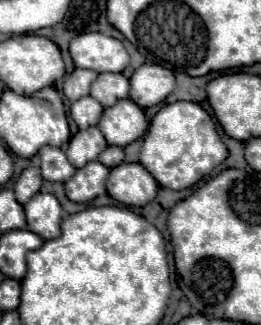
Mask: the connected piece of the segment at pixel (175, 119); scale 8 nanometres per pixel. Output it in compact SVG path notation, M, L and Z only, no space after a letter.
M174 102L162 106L150 122L140 150L140 164L152 172L156 182L170 190L186 190L206 178L228 156L216 124L210 114L196 102Z

